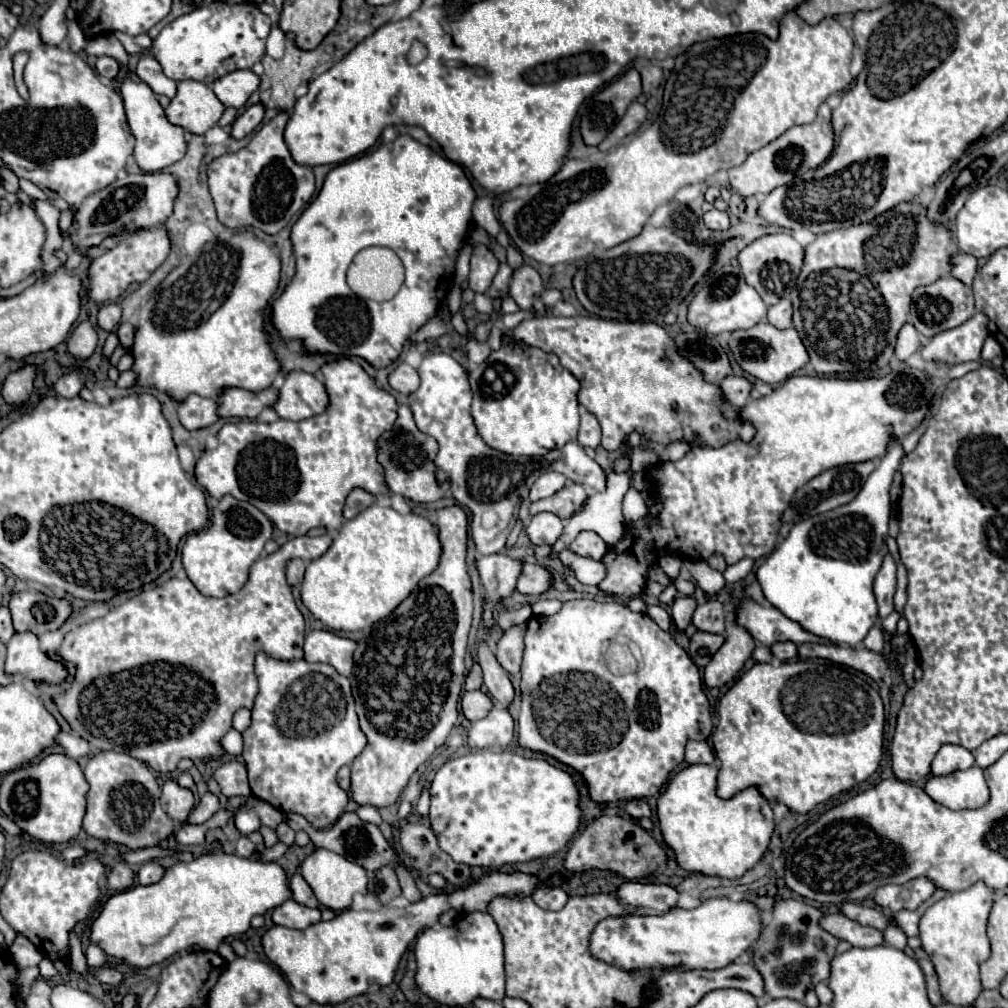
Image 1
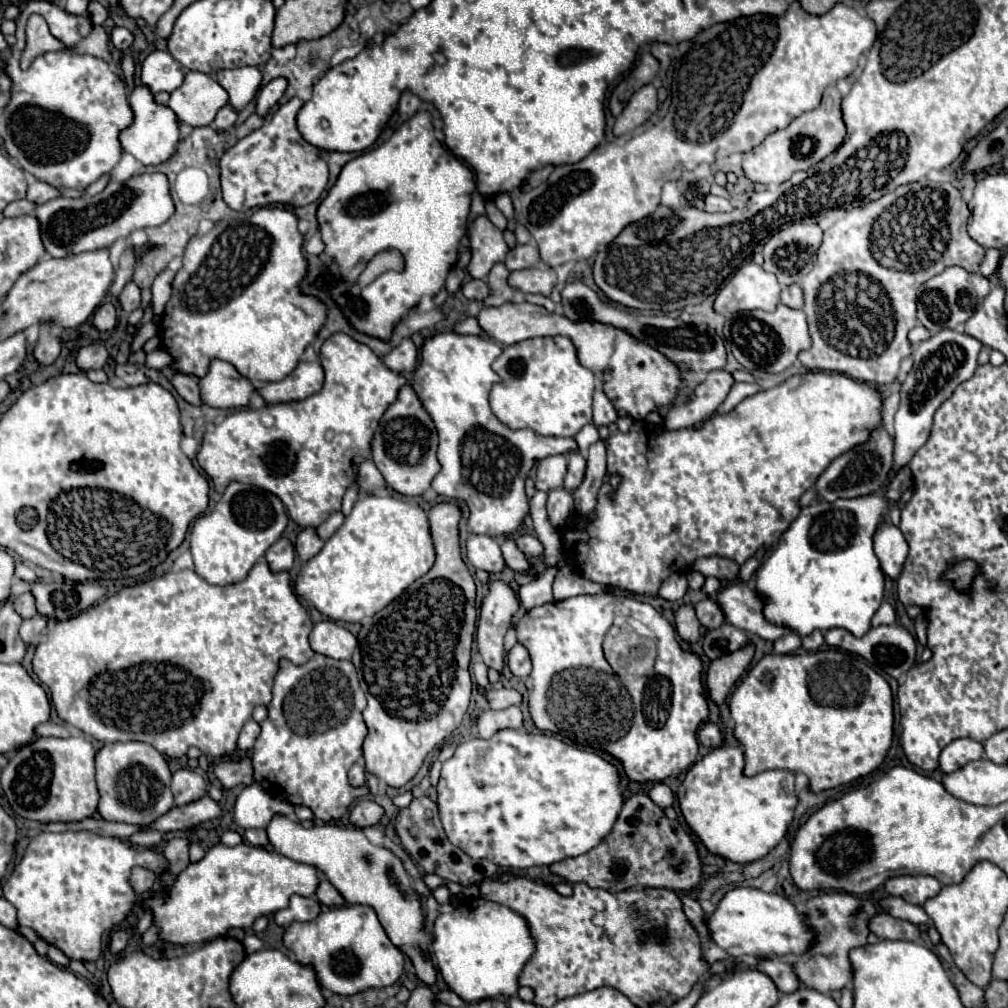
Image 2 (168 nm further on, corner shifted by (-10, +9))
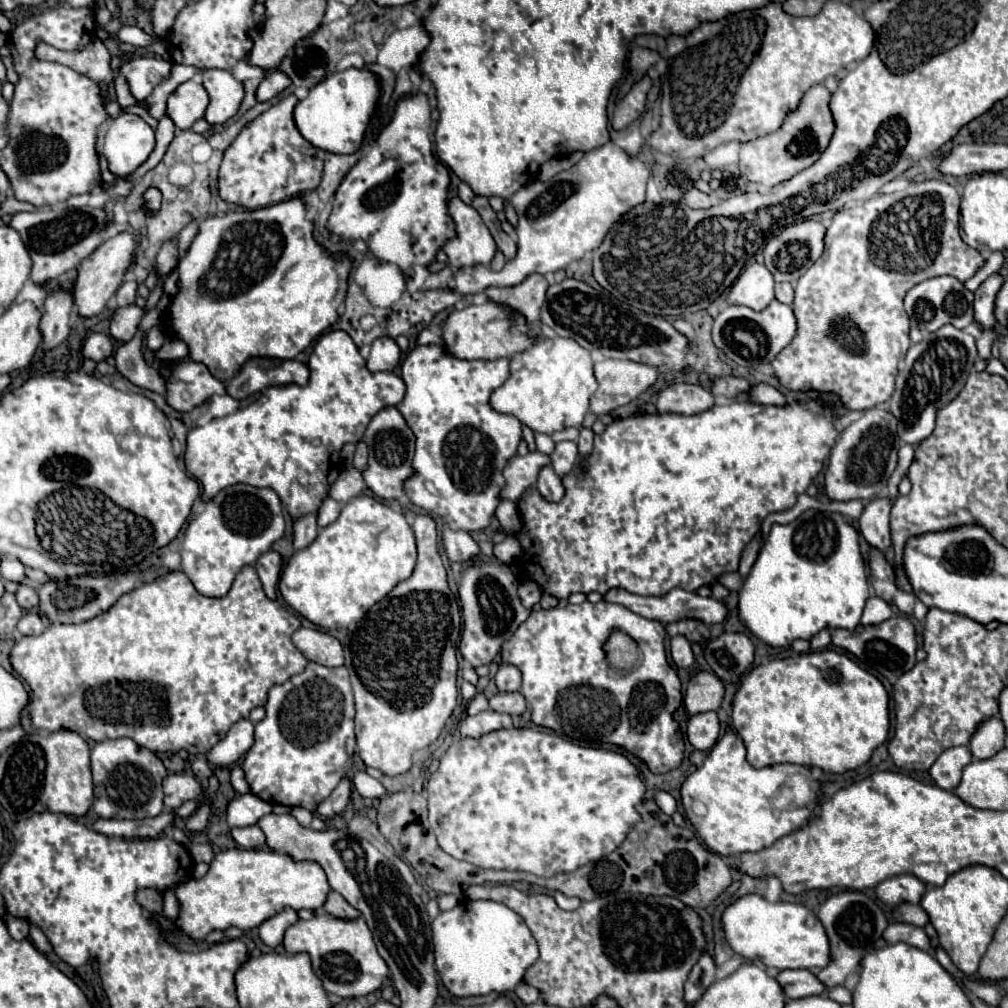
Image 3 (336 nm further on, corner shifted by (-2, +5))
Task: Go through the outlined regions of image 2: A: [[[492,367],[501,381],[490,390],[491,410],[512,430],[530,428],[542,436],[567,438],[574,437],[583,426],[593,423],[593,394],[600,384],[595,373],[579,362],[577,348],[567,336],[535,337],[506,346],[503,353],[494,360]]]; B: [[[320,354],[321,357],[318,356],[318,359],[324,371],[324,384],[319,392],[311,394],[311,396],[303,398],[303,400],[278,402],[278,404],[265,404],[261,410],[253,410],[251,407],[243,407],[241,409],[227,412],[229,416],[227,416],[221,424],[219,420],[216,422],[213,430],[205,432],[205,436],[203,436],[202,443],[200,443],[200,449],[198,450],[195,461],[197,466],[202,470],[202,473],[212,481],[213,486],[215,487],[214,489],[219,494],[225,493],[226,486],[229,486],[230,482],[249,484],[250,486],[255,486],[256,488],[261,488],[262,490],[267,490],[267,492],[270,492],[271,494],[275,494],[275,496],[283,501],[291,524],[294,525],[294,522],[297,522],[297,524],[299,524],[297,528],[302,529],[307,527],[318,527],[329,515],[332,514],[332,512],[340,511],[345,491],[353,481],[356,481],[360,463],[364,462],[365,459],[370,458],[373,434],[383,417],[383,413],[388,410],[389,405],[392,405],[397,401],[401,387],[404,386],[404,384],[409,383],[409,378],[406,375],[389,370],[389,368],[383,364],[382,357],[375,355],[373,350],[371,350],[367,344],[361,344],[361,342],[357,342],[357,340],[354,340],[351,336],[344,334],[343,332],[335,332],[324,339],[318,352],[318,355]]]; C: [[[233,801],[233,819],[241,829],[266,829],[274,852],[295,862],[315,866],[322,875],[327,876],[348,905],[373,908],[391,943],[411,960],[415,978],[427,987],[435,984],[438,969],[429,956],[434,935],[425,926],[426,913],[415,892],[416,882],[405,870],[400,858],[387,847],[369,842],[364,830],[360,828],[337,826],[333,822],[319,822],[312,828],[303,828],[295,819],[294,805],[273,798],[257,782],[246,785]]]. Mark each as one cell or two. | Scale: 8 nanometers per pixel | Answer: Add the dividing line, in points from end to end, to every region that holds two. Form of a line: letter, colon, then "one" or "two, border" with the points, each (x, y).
A: one
B: one
C: two, border (294, 818), (278, 813), (268, 823), (266, 829)

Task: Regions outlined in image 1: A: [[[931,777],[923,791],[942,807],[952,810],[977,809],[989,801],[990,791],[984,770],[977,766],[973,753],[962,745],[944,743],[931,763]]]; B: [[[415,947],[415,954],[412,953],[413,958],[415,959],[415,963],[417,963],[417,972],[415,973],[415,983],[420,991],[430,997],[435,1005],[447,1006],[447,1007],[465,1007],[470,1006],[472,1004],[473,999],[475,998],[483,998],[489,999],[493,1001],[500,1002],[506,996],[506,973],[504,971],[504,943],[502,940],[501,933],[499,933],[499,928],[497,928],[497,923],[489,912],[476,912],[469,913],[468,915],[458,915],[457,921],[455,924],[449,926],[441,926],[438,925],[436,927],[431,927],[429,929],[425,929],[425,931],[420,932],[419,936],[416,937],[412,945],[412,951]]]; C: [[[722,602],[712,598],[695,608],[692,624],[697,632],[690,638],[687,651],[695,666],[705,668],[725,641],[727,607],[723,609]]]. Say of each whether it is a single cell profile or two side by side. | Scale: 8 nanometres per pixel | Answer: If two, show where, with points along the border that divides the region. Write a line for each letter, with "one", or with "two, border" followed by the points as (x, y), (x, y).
A: two, border (975, 765), (973, 764), (965, 769), (955, 770), (947, 774), (933, 776)
B: one
C: two, border (697, 630), (711, 632), (724, 635)

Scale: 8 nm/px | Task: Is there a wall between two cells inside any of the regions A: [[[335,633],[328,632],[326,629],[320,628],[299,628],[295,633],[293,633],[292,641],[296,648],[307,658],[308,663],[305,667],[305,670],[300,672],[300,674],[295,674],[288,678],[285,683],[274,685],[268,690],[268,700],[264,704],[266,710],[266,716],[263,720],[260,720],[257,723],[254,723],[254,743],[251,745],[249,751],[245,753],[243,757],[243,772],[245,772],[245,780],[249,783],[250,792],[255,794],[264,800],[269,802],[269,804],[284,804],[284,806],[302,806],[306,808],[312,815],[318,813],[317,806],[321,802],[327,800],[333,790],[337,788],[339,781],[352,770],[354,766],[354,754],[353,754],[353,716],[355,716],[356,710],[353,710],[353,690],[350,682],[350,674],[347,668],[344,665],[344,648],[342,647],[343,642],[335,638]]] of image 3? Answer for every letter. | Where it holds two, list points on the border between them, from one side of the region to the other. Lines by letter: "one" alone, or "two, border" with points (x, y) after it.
A: two, border (308, 661), (315, 661), (327, 666), (343, 665)

